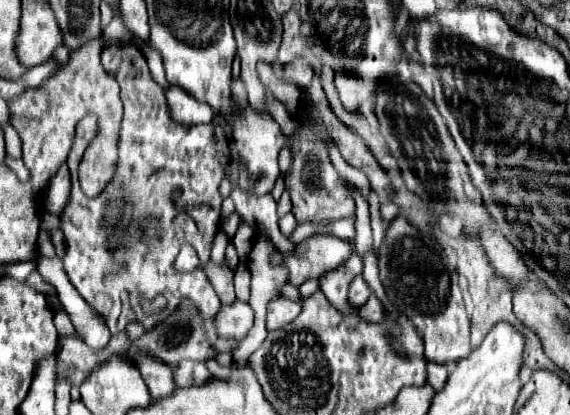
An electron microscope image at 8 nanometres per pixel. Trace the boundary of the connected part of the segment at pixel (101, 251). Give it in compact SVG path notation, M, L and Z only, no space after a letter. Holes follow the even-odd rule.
M114 44L114 46L104 46L102 50L102 66L104 70L114 76L120 84L120 98L124 104L124 120L122 120L122 128L120 128L120 144L118 144L118 170L116 176L112 178L112 182L108 184L108 188L96 196L96 198L86 198L78 186L78 164L82 160L82 154L86 150L86 146L90 144L92 136L96 134L96 116L84 116L78 122L76 128L76 136L74 136L74 144L68 156L68 168L70 168L70 176L72 176L72 192L70 192L70 200L66 202L66 208L60 216L60 230L64 232L66 238L66 256L64 256L64 270L70 278L70 282L74 286L80 286L80 296L100 314L104 316L104 320L108 322L108 328L112 334L118 334L126 328L126 324L140 320L146 330L152 328L154 324L162 322L178 304L184 296L192 298L198 306L198 310L204 314L204 318L212 318L218 314L218 310L222 308L222 302L218 298L218 294L214 292L214 288L210 286L202 266L198 266L192 272L174 272L172 264L176 258L176 252L168 252L164 246L160 246L158 242L148 246L142 238L142 232L138 230L140 218L146 214L158 214L162 218L162 232L166 230L168 222L174 220L174 216L178 214L172 202L172 190L182 190L182 198L186 202L186 212L188 216L194 218L194 222L204 228L204 242L196 246L198 250L198 258L200 264L206 264L210 260L210 248L214 242L214 236L218 234L218 226L220 226L220 204L222 204L222 196L218 192L220 180L224 178L224 156L220 152L216 152L216 148L212 146L212 126L210 124L198 124L198 126L180 126L170 118L168 112L168 104L164 98L164 90L160 84L156 84L150 76L148 64L140 52L140 48L136 48L136 44ZM156 296L164 296L168 300L168 306L158 312L158 314L148 314L142 306L144 300L154 300Z

